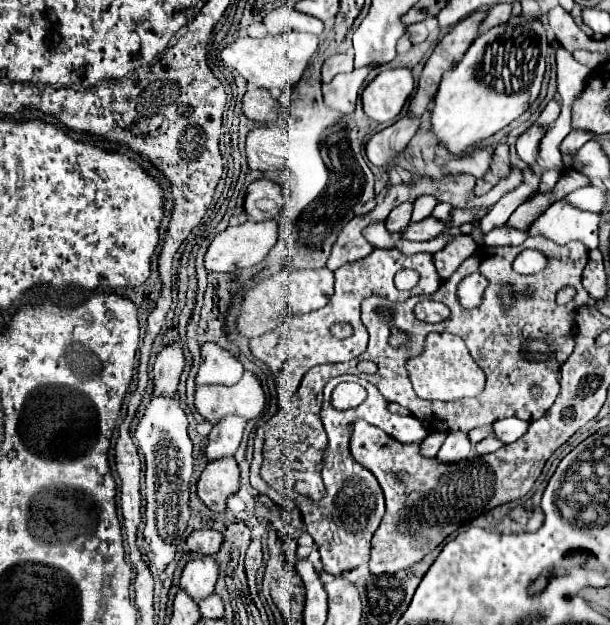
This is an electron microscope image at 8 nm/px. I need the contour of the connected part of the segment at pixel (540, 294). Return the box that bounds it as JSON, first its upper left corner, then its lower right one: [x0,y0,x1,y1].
[359,236,589,432]

